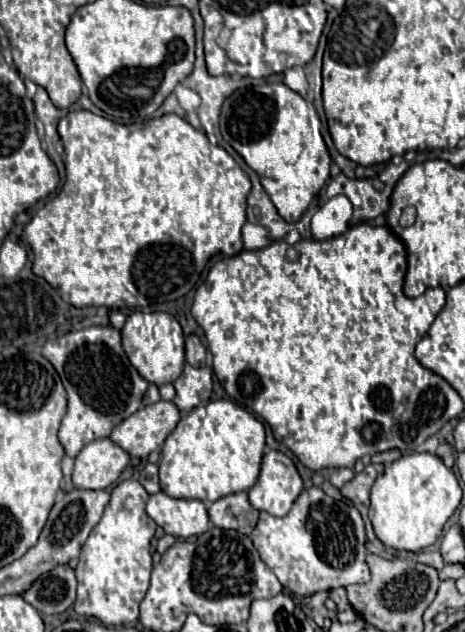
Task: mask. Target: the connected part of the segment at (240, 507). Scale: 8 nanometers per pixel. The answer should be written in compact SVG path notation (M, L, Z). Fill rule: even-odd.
M246 493L226 495L208 507L210 521L220 529L234 529L242 535L250 535L258 523L258 511L250 505Z

